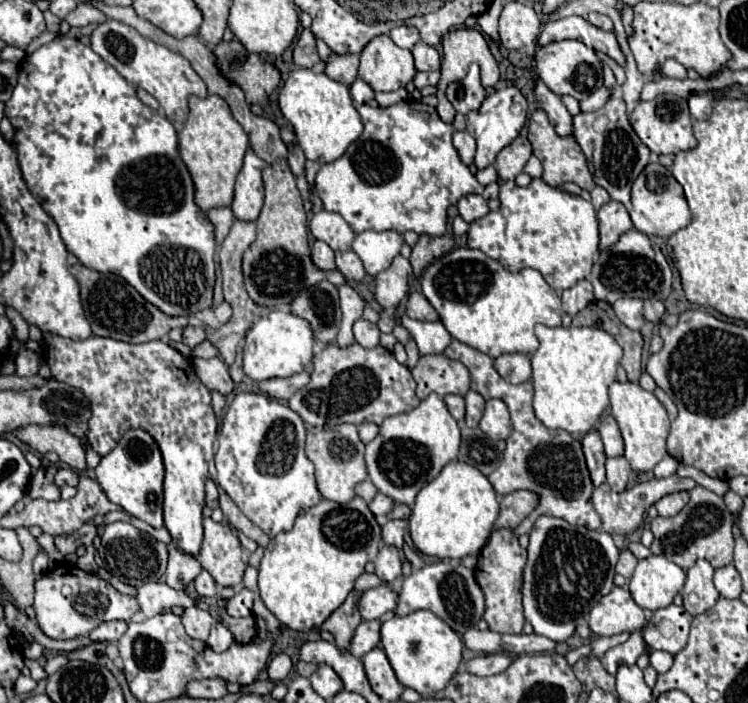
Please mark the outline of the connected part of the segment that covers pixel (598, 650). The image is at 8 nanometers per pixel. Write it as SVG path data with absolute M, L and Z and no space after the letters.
M620 633L620 635L614 635L614 637L600 637L600 639L592 641L592 653L590 653L590 657L592 655L594 657L602 657L610 647L616 647L616 645L620 645L620 643L628 641L628 639L630 639L630 633Z

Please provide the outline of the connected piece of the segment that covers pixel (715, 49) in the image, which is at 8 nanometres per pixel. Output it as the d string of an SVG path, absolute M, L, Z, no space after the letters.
M642 1L634 5L634 21L632 35L628 35L630 51L636 59L638 71L646 77L652 77L656 69L664 65L666 59L676 59L686 69L694 69L700 77L708 79L718 71L728 69L728 61L732 61L732 53L720 39L718 33L720 13L718 9L706 5L704 1L694 5L666 5L666 3L648 3Z

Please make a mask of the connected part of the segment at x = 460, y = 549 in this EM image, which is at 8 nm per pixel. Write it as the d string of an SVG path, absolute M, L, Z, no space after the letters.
M450 461L440 471L440 475L434 481L430 481L428 485L424 485L420 489L420 493L416 495L416 505L410 515L410 537L416 545L416 549L430 557L440 557L440 559L462 559L466 555L476 557L484 549L484 545L494 529L498 511L500 511L500 507L496 501L496 491L490 485L490 481L486 479L486 475L482 475L476 467L472 467L468 463Z

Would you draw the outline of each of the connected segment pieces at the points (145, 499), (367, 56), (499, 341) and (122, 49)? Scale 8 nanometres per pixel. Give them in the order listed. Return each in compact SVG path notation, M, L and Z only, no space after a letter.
M130 429L122 441L116 445L114 451L110 451L98 467L94 469L98 483L102 485L106 497L120 505L126 513L132 517L142 519L144 523L152 525L154 529L164 527L162 517L162 479L164 479L164 465L162 455L156 445L156 441L142 429Z
M380 35L366 45L366 49L360 53L360 69L358 77L372 85L374 91L396 91L400 87L406 87L416 77L414 57L408 49L398 47L390 35Z
M466 247L466 249L454 249L446 255L442 255L440 259L436 259L434 263L430 263L424 269L420 283L422 283L424 297L436 309L436 313L440 315L440 321L444 323L448 333L454 339L490 355L490 357L498 357L500 353L516 353L516 351L532 355L538 349L538 339L534 335L536 323L542 323L548 327L562 325L562 311L560 311L562 291L554 291L544 281L544 277L534 269L506 271L498 261L490 259L480 249Z
M104 21L98 25L90 35L90 47L94 53L98 53L106 63L110 63L128 83L132 83L138 89L148 91L164 109L166 117L172 123L184 123L188 117L188 97L198 95L206 97L206 83L198 77L198 73L192 69L192 65L178 53L156 45L152 39L142 37L134 27L128 27L120 21Z

